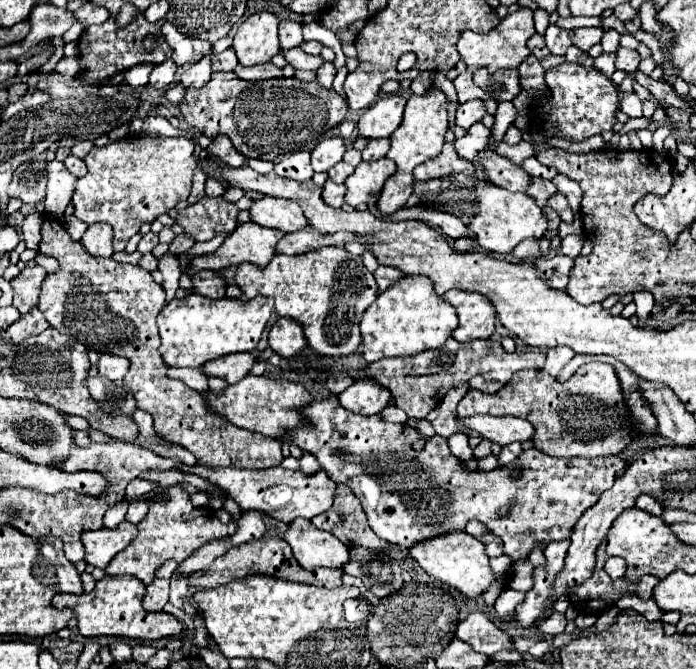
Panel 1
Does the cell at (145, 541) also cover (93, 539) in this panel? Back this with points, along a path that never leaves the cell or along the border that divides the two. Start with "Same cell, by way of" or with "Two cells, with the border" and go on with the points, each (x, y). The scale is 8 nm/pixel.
Two cells, with the border (105, 569), (112, 561), (112, 558), (118, 552), (127, 548), (130, 542), (139, 534), (137, 526)

